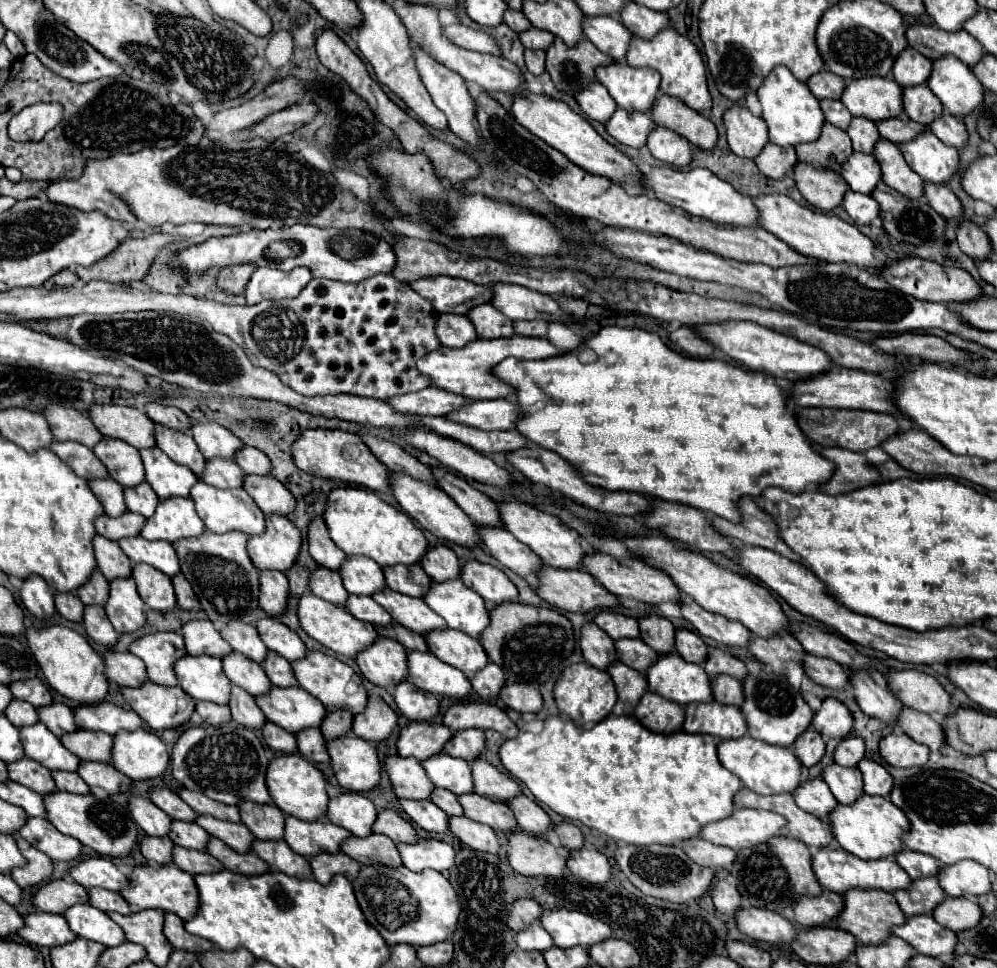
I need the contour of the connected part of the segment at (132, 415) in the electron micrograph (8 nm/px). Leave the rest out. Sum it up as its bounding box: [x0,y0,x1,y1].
[89,403,155,449]

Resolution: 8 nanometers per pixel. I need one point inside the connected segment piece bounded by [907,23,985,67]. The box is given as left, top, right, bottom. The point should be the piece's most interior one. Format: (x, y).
(933, 42)

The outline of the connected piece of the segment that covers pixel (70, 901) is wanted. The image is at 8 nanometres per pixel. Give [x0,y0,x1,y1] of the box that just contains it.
[31,879,89,913]

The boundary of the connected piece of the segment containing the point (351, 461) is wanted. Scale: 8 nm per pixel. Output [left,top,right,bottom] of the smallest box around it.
[291,429,391,493]

